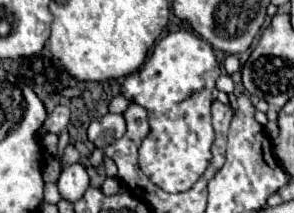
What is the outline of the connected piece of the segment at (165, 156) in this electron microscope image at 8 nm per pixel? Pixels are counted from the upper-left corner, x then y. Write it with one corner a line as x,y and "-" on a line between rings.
176,31
160,39
144,67
128,75
120,87
120,95
148,111
150,131
140,145
138,163
144,175
168,193
188,191
212,159
210,95
218,77
220,65
212,47
190,31

